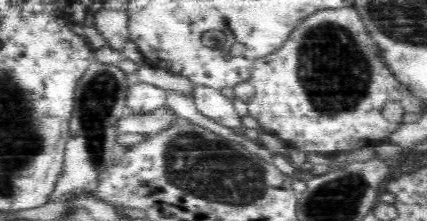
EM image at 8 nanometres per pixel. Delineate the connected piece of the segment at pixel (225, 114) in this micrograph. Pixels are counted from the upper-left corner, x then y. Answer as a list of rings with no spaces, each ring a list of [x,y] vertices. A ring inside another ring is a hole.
[[[197,86],[194,92],[195,109],[214,120],[218,126],[236,130],[242,128],[242,116],[238,114],[232,101],[229,101],[220,91],[205,86]]]

